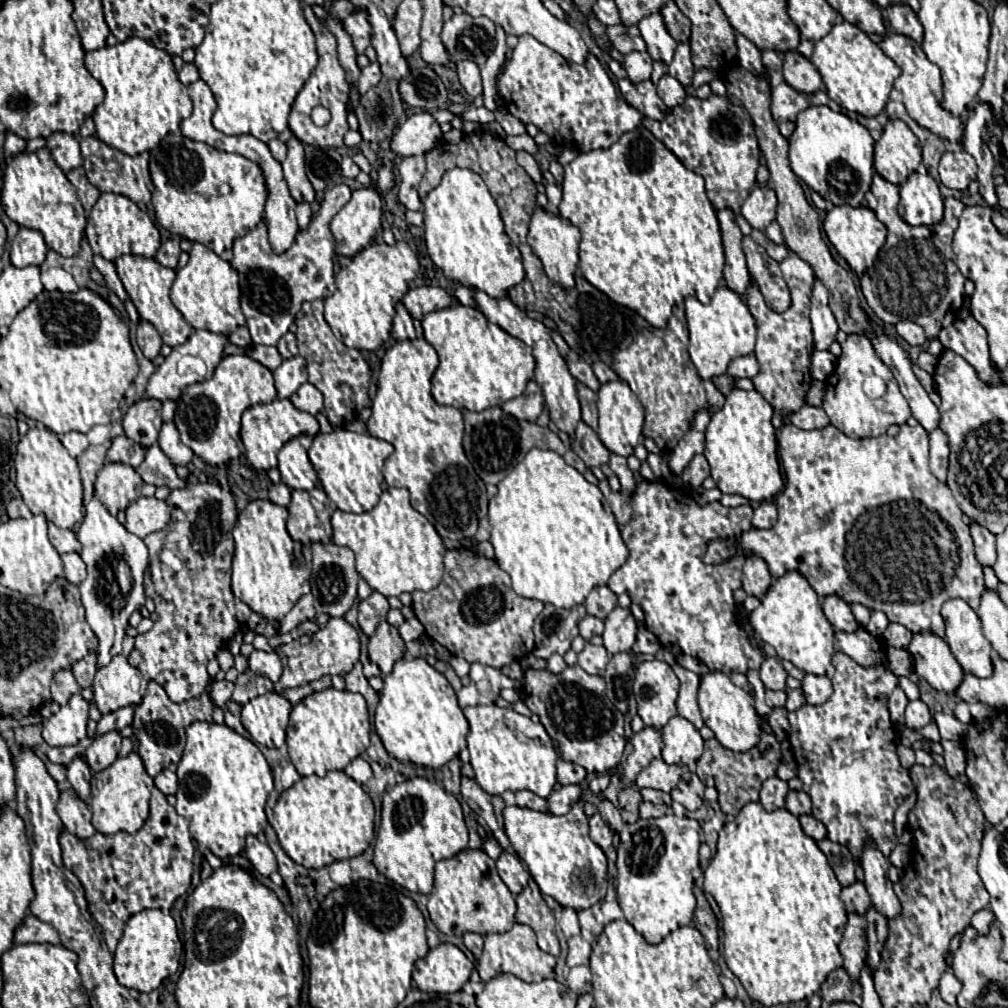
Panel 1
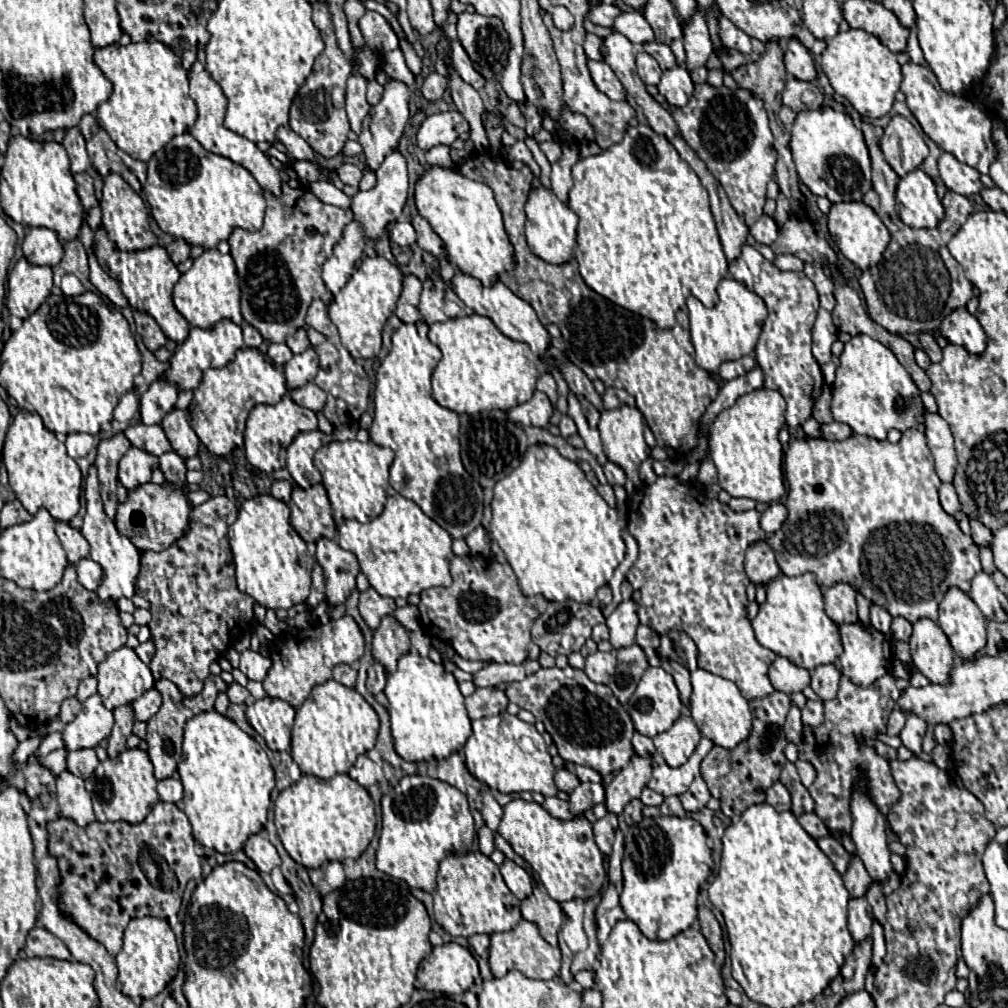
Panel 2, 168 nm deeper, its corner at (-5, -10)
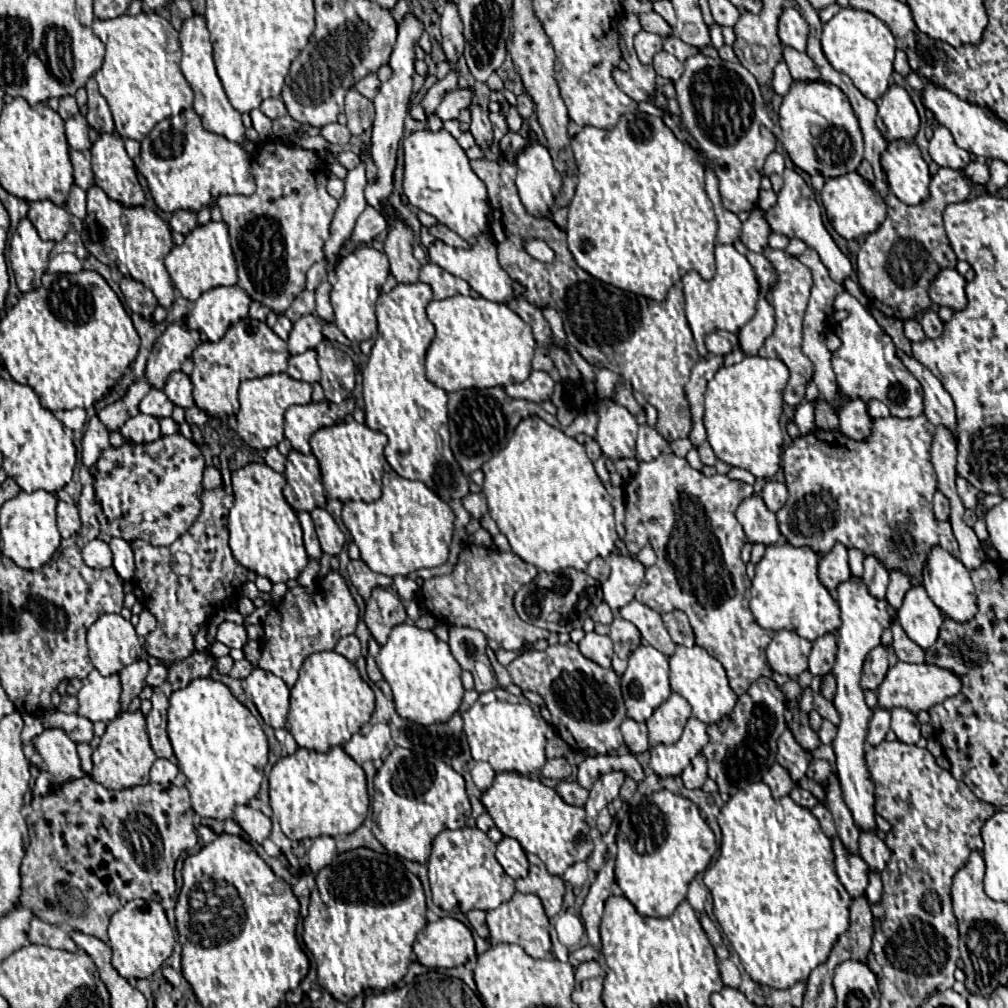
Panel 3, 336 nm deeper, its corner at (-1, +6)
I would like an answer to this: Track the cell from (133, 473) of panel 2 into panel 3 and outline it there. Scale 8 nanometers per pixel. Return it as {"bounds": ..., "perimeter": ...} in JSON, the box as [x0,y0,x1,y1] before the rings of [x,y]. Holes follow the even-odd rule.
{"bounds":[120,414,160,440],"perimeter":[[[138,414],[130,418],[120,432],[124,434],[126,440],[156,440],[160,436],[160,420],[148,414]]]}

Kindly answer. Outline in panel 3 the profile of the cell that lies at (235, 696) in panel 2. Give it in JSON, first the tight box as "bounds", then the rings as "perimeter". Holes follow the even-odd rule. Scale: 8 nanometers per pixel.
{"bounds":[230,658,252,680],"perimeter":[[[244,658],[244,660],[234,662],[234,666],[232,666],[232,670],[230,670],[230,676],[232,676],[232,678],[240,678],[240,680],[244,680],[250,672],[252,672],[252,664]]]}

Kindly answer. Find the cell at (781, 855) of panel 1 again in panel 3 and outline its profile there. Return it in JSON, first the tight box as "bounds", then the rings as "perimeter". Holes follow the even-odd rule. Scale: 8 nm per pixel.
{"bounds":[704,782,852,988],"perimeter":[[[764,782],[738,790],[722,806],[718,824],[722,828],[720,856],[706,870],[704,884],[712,894],[714,916],[722,932],[754,982],[772,988],[790,988],[796,982],[806,982],[808,974],[828,958],[834,942],[850,924],[848,908],[852,898],[834,870],[830,838],[808,808],[798,806],[790,796],[774,800]]]}

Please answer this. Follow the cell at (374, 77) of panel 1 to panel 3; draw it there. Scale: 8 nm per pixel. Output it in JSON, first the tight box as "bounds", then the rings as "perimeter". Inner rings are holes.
{"bounds":[354,74,380,100],"perimeter":[[[370,74],[370,76],[364,76],[354,88],[356,88],[364,98],[374,100],[374,96],[378,94],[378,88],[380,88],[380,80],[378,80],[376,74]]]}

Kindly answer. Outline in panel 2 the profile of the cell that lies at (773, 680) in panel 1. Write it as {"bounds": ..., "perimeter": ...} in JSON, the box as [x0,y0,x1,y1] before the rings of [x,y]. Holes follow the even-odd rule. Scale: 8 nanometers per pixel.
{"bounds":[770,656,810,694],"perimeter":[[[778,656],[770,666],[770,682],[778,692],[792,694],[802,692],[810,684],[810,674],[804,668],[790,664],[790,660]]]}

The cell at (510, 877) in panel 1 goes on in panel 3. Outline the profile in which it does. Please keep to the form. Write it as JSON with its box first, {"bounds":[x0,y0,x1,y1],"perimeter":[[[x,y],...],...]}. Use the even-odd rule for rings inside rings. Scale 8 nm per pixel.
{"bounds":[496,836,528,880],"perimeter":[[[504,836],[504,838],[498,842],[496,858],[498,858],[498,862],[502,864],[504,872],[506,872],[508,876],[512,876],[514,880],[528,876],[528,858],[526,858],[526,852],[522,850],[522,846],[518,844],[516,838]]]}

